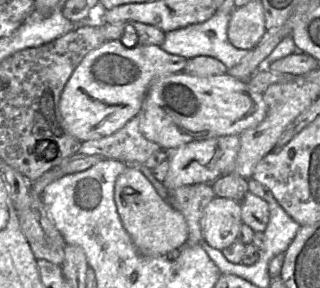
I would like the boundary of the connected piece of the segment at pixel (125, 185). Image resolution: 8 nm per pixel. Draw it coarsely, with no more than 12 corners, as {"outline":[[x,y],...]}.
{"outline":[[131,165],[114,201],[138,251],[166,256],[187,243],[184,216]]}

